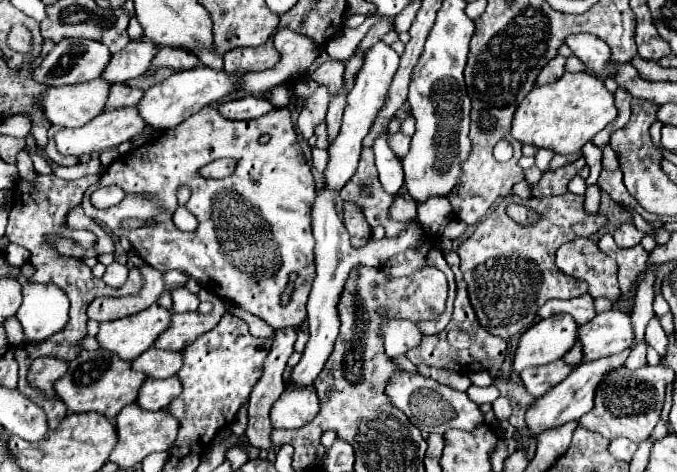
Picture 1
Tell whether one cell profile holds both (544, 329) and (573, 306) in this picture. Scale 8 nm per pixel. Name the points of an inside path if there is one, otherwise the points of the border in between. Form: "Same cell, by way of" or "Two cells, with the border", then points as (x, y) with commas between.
Two cells, with the border (542, 319), (550, 318), (551, 316), (557, 314), (567, 313), (575, 319), (575, 322), (577, 322), (577, 324), (580, 325)

